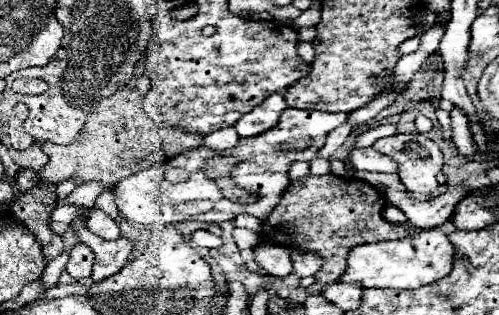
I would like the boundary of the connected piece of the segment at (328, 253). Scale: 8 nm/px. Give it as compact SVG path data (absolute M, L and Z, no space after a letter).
M338 175L306 177L302 183L294 181L288 191L284 191L280 203L262 223L262 239L274 245L284 245L296 251L314 251L322 259L320 271L314 275L316 283L306 291L314 295L322 291L322 285L338 281L346 267L346 253L358 243L374 243L384 239L404 239L410 235L406 225L394 225L384 219L386 199L366 181L356 177L342 179Z

